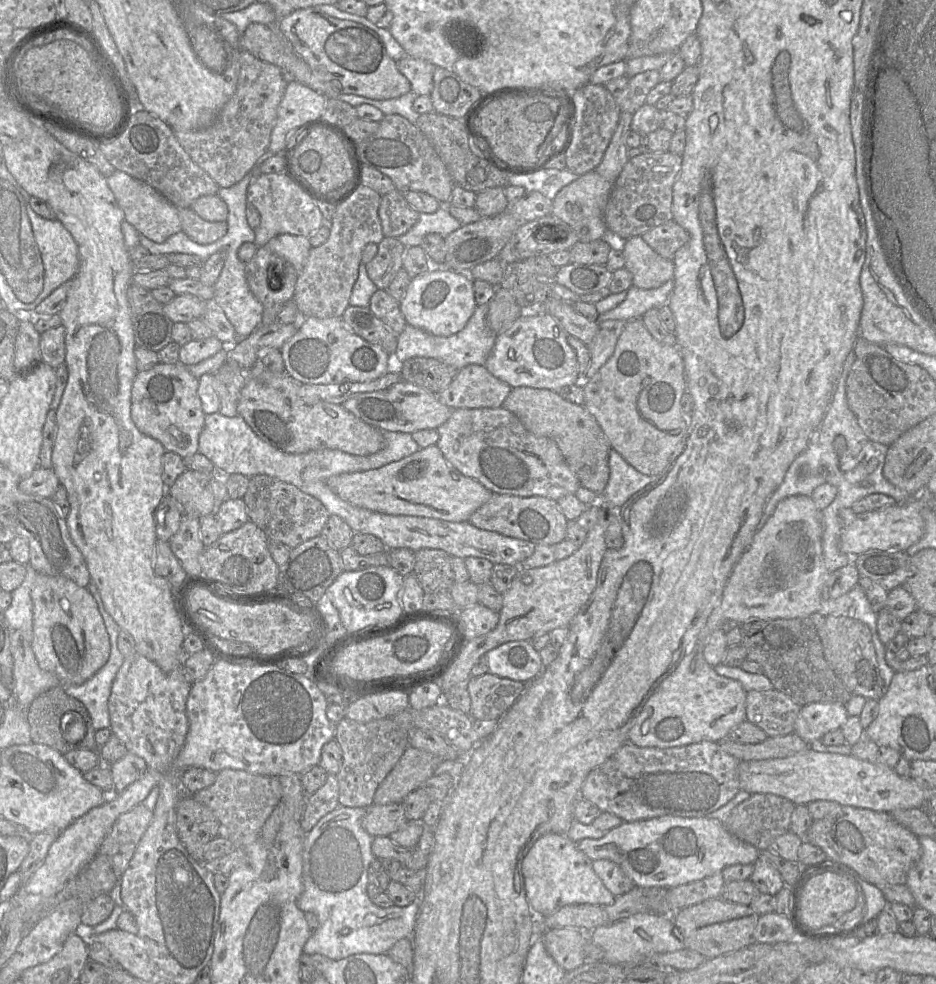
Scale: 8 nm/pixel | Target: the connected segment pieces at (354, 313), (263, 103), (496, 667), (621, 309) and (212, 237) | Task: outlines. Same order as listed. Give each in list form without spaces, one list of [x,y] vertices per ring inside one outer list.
[[[350,305],[341,319],[353,333],[362,339],[378,345],[389,355],[395,353],[399,335],[379,320],[368,307]]]
[[[242,50],[236,91],[213,124],[196,131],[174,130],[184,150],[220,188],[231,187],[241,181],[267,155],[278,107],[287,84],[288,78],[281,68]]]
[[[509,641],[486,654],[488,673],[501,678],[529,682],[542,672],[539,652],[529,641]]]
[[[669,280],[658,288],[640,289],[632,285],[628,290],[625,299],[615,308],[601,313],[597,322],[606,320],[624,320],[641,318],[650,309],[659,309],[667,302],[672,294],[674,281]]]
[[[191,208],[178,209],[182,231],[196,243],[210,244],[227,233],[226,221],[210,222],[202,219]]]

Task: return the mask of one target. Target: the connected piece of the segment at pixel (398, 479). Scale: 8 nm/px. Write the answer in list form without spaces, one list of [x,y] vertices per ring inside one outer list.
[[[436,445],[377,469],[331,476],[327,485],[342,500],[357,507],[390,515],[422,516],[450,522],[468,521],[494,494],[454,468]]]

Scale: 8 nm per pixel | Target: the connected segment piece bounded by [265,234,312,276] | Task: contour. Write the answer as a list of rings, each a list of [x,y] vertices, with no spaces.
[[[281,234],[270,239],[265,244],[272,252],[290,263],[298,274],[304,267],[304,264],[312,248],[309,237]]]

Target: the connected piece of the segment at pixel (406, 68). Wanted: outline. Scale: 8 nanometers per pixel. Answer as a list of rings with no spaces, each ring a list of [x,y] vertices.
[[[410,56],[396,62],[398,70],[411,84],[411,91],[421,95],[430,95],[433,89],[433,74],[436,66],[432,63]]]

